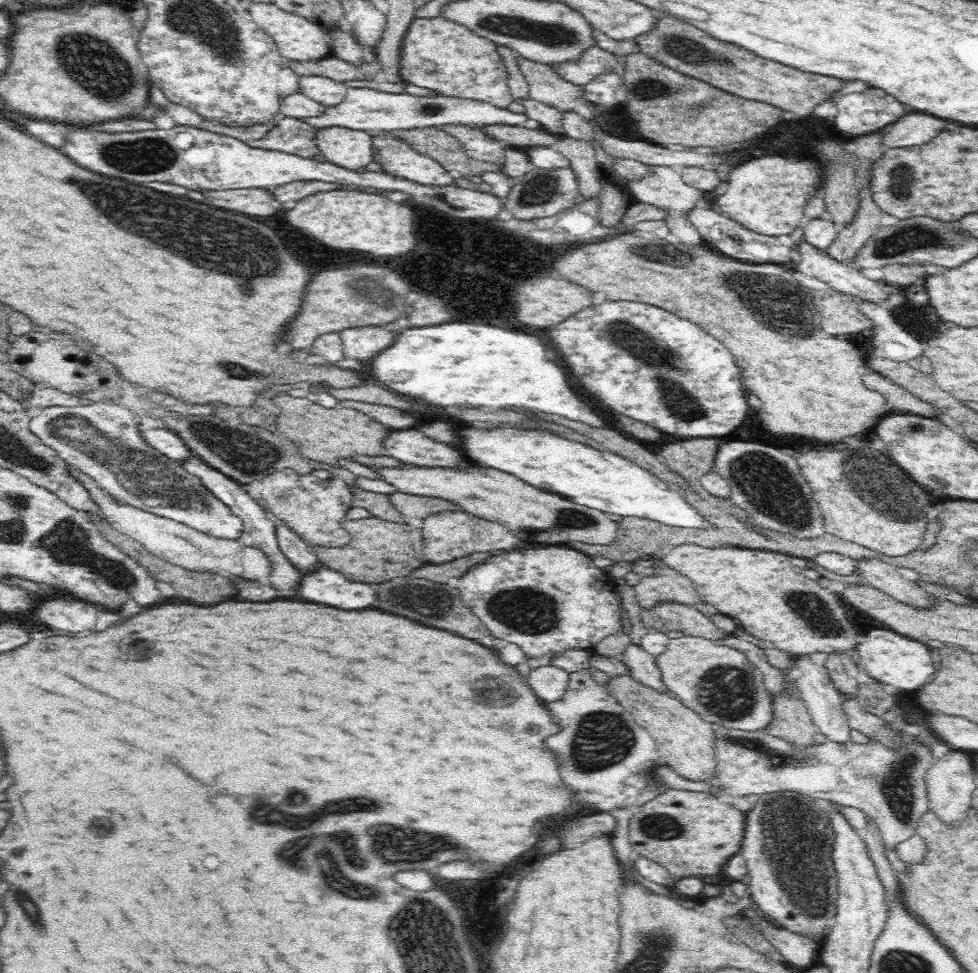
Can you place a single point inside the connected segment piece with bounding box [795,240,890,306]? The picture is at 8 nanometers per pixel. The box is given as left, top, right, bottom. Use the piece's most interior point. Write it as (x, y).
(842, 277)

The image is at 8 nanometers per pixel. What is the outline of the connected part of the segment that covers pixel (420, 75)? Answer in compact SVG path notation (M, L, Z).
M440 16L414 18L400 48L402 81L419 88L436 90L442 97L485 102L504 109L515 100L508 87L508 72L497 44L490 43Z

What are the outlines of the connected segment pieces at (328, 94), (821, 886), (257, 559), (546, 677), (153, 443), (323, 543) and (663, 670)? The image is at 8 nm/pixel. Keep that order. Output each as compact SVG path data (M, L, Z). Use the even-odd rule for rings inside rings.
M300 76L299 93L326 107L338 106L347 92L347 86L320 76Z
M776 791L758 795L758 800L753 804L753 807L744 813L746 820L744 820L743 837L738 852L734 853L728 861L723 865L723 873L730 876L734 881L740 881L746 873L750 876L750 884L748 893L751 894L752 899L756 902L758 908L762 910L765 916L770 918L774 925L788 929L790 932L806 936L810 940L822 944L822 940L826 934L828 926L834 913L836 912L836 887L837 876L836 871L833 870L833 862L831 859L832 841L833 841L833 828L829 826L828 816L822 811L822 808L816 804L816 799L811 799L808 795L801 795L794 791Z
M66 464L65 472L85 488L89 499L97 506L99 513L109 523L112 523L118 532L139 542L150 554L190 570L208 571L226 576L242 577L248 580L268 579L271 573L269 562L267 562L264 553L257 548L242 546L238 540L216 538L199 532L185 524L150 514L141 508L123 502L123 500L120 503L116 496L104 491L104 488L100 487L100 484L96 483L96 480L92 479L91 476L88 476L88 473L76 469L71 464Z
M547 664L532 669L528 676L528 684L534 690L538 700L556 702L562 699L568 690L570 673L561 668L554 668Z
M149 429L142 430L139 434L152 450L157 450L166 458L180 462L192 456L189 448L172 431Z
M284 469L265 476L260 480L260 484L263 508L272 512L293 534L304 538L312 547L342 548L350 544L350 533L347 532L345 523L348 510L353 507L352 487L346 485L338 476L323 469L314 469L305 475ZM280 488L292 488L292 500L288 500L288 496L280 496L280 500L284 500L284 504L280 504L280 500L276 500L276 492L280 492Z
M696 636L669 639L655 665L667 692L697 712L704 722L753 734L764 731L772 722L772 694L762 686L763 675L745 654L734 648Z

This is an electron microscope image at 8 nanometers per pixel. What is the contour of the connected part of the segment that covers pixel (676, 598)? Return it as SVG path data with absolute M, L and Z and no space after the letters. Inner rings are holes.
M652 555L646 557L648 565L654 569L652 576L643 576L641 583L636 584L636 599L641 607L659 602L678 602L693 605L700 601L693 582L680 572L673 570L663 562L663 558Z

